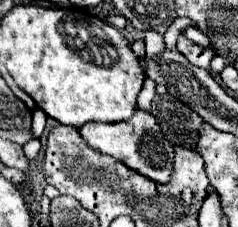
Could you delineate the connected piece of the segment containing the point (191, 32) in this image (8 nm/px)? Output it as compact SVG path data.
M186 27L182 33L194 43L206 47L206 49L212 49L209 38L204 35L199 29L194 27Z

